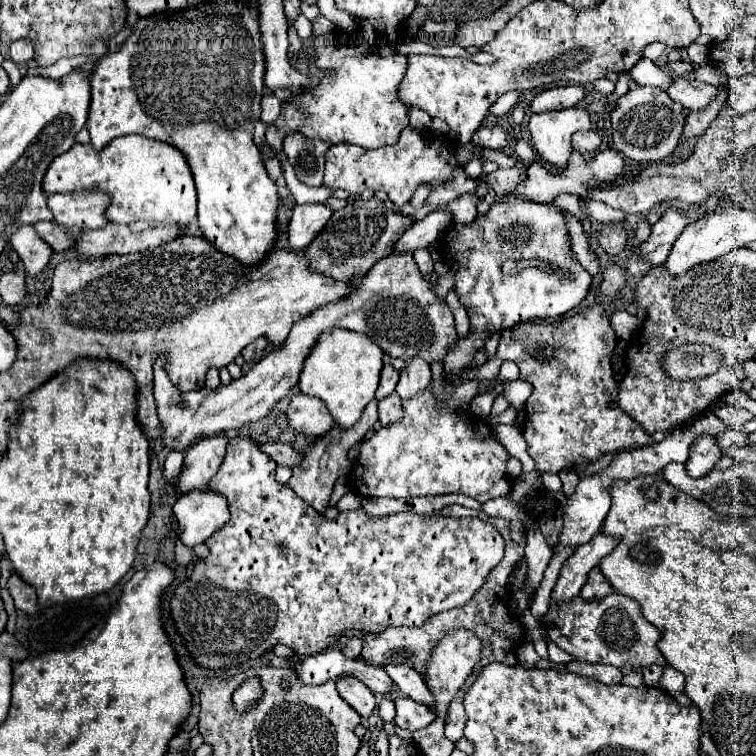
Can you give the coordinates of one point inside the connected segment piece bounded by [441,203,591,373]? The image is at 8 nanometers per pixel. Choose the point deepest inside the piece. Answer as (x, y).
(510, 230)

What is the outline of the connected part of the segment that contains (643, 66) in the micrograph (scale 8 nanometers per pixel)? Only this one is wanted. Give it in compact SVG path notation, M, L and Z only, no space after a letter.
M641 57L629 71L625 71L631 83L635 85L653 85L653 87L663 87L667 89L667 83L671 81L671 75L667 75L661 67L657 67L653 61Z

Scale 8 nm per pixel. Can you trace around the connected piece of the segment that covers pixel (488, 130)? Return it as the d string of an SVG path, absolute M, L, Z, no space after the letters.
M481 125L477 129L477 145L481 147L487 147L487 149L493 149L493 151L501 151L505 147L509 147L509 131L505 127L499 127L499 125L493 125L493 127L487 127L487 125Z

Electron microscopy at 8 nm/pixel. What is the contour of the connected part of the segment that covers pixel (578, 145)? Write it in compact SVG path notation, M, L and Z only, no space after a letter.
M589 129L589 131L577 131L573 135L573 149L579 151L579 153L585 153L585 151L597 151L601 145L601 135L595 131L595 129Z

